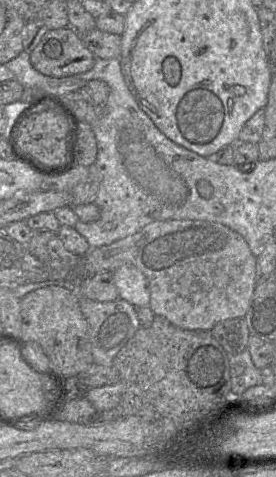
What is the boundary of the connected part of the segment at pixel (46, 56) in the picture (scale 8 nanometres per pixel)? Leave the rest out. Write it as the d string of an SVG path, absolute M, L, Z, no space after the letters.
M68 26L49 30L29 56L38 72L53 77L84 73L96 63L93 53Z

